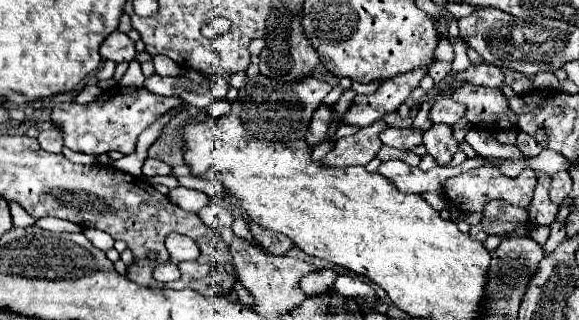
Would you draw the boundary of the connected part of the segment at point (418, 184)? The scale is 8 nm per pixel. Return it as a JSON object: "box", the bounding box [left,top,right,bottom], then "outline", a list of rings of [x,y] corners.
{"box":[379,160,475,194],"outline":[[[389,160],[383,162],[379,166],[379,174],[383,174],[385,178],[389,178],[401,192],[409,192],[409,194],[423,194],[423,192],[431,192],[441,189],[447,178],[467,170],[475,166],[475,160],[467,160],[461,166],[445,168],[445,166],[435,166],[429,172],[423,172],[421,168],[411,168],[405,162],[399,160]]]}

